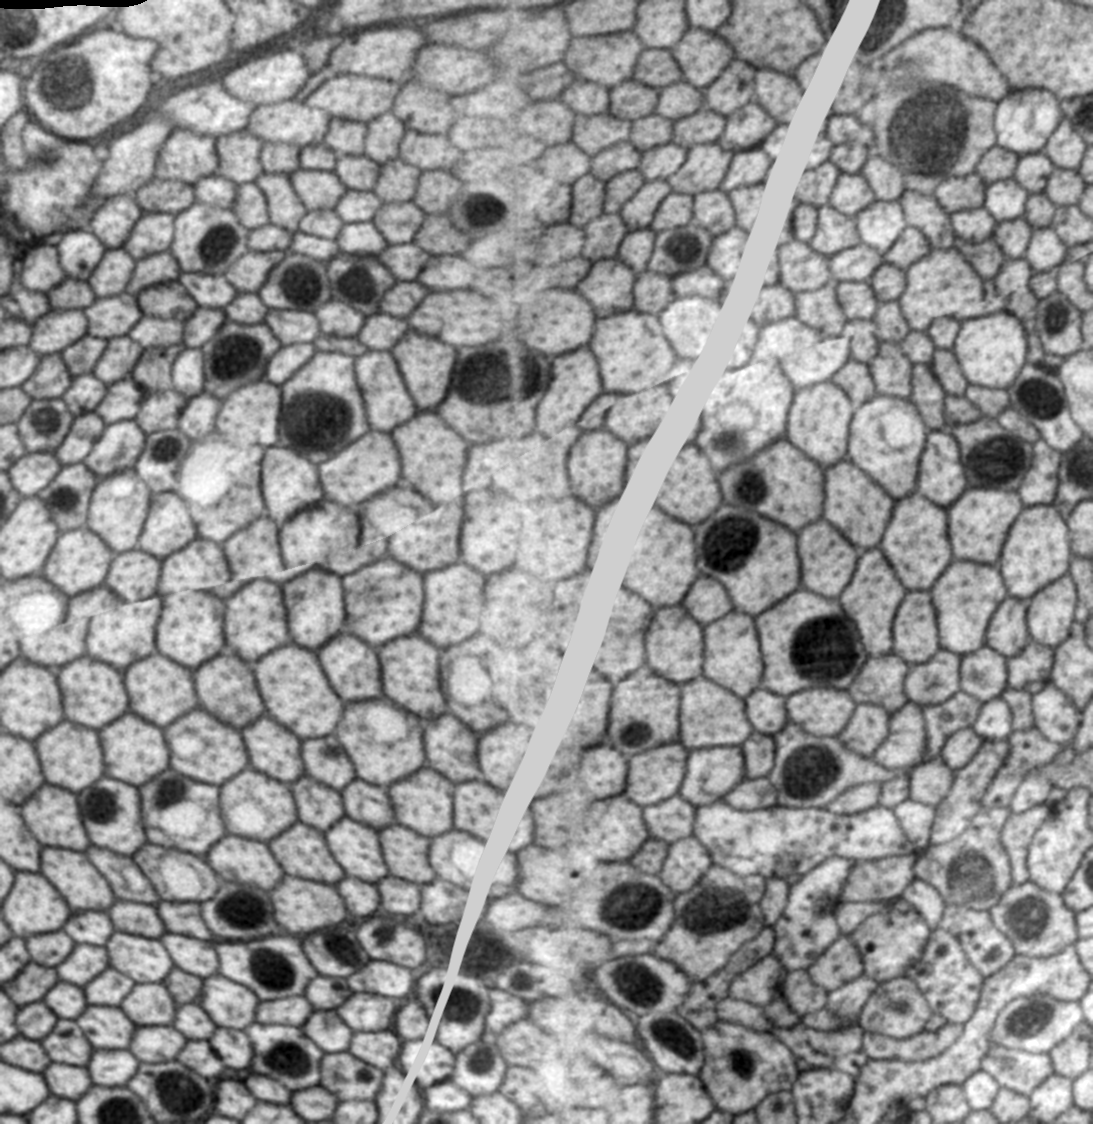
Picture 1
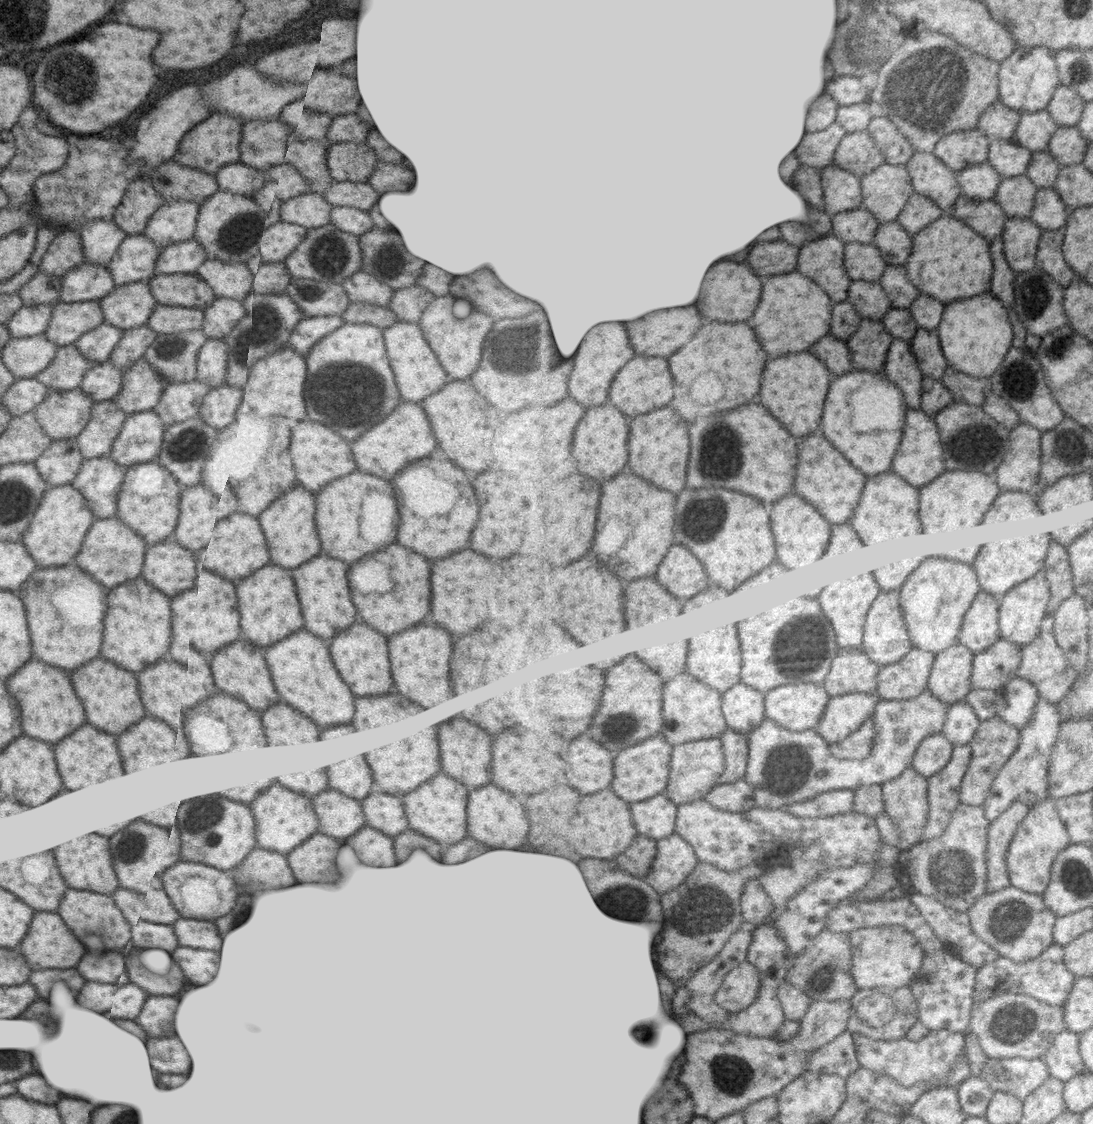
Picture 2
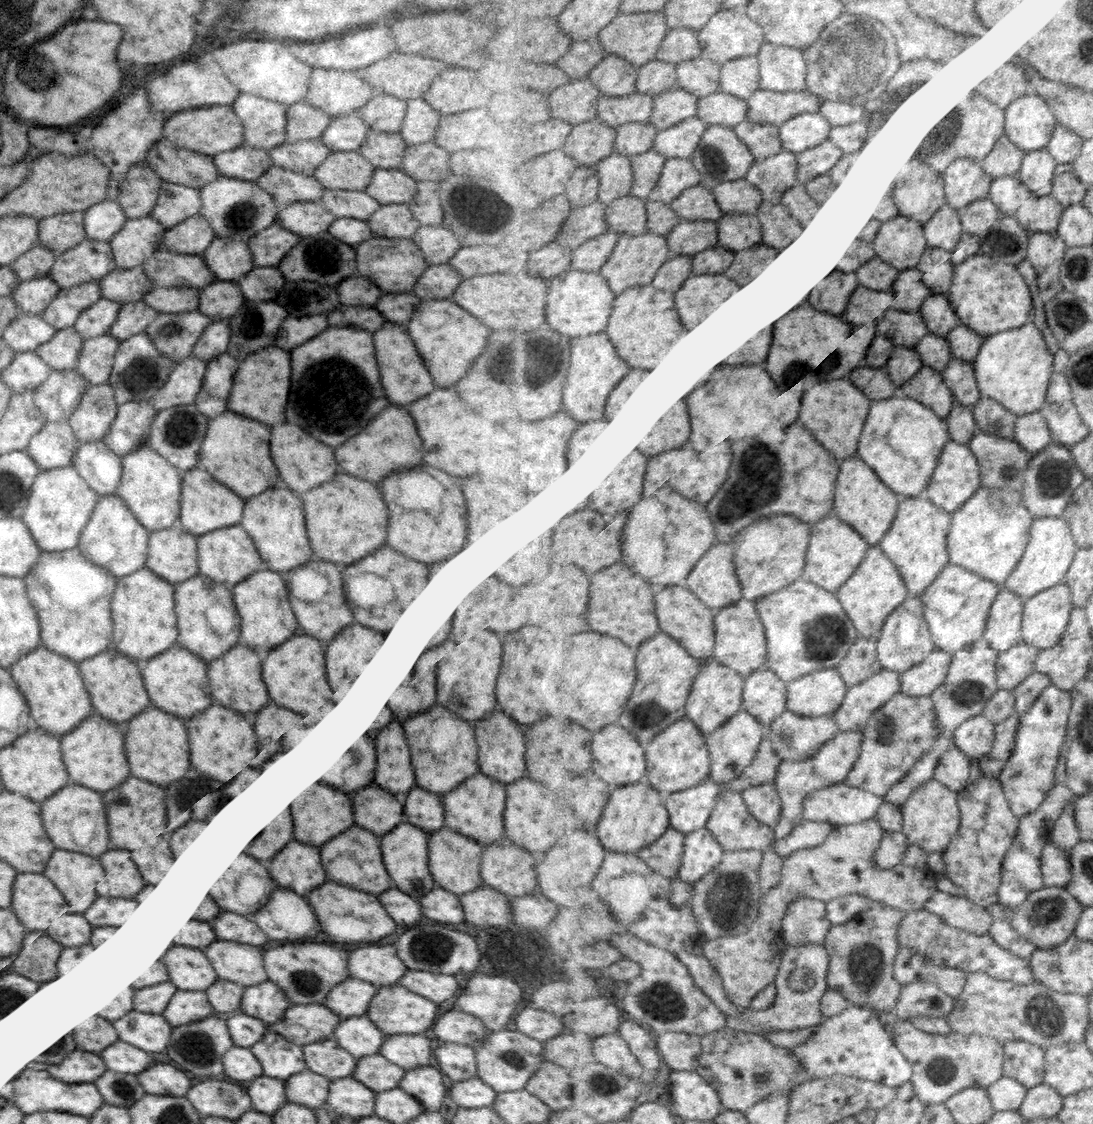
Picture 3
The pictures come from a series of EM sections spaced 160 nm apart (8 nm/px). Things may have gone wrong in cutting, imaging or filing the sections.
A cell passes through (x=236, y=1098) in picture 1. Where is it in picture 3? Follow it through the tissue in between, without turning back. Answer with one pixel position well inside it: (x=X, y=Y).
(x=267, y=1095)

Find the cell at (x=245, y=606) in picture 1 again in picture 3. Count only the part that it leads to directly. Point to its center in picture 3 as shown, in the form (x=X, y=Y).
(x=266, y=617)

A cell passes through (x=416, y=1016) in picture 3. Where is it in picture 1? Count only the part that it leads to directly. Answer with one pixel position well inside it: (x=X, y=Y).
(x=365, y=1013)

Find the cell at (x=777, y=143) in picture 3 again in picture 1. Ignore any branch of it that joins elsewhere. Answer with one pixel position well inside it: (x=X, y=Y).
(x=749, y=167)

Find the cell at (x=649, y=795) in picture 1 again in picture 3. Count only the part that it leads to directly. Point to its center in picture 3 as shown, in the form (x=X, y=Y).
(x=681, y=757)

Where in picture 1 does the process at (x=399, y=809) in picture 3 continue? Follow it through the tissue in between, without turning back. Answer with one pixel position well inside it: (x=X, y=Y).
(x=318, y=806)

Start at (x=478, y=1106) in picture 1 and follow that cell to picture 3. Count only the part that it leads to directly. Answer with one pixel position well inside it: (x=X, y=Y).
(x=518, y=1109)

